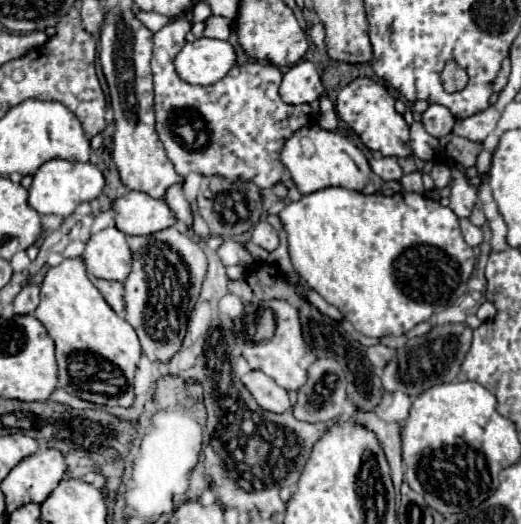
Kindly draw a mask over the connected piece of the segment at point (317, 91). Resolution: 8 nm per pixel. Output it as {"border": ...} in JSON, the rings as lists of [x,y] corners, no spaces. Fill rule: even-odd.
{"border":[[[302,60],[294,64],[282,80],[280,96],[286,104],[310,104],[320,98],[324,92],[324,86],[320,82],[320,76],[312,62]]]}

